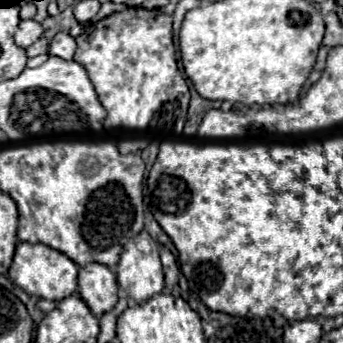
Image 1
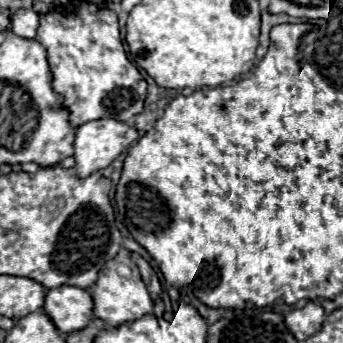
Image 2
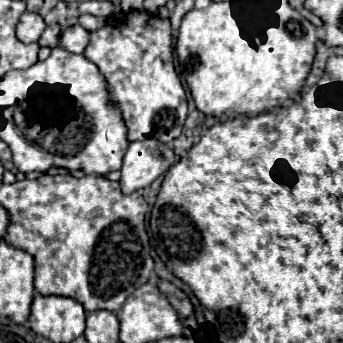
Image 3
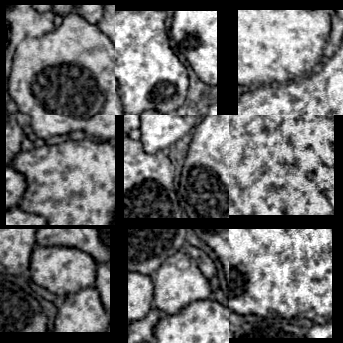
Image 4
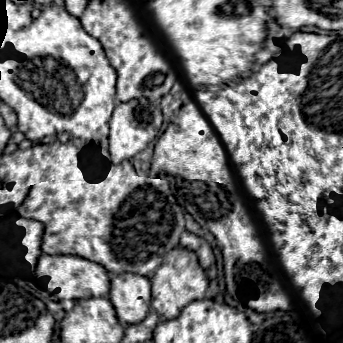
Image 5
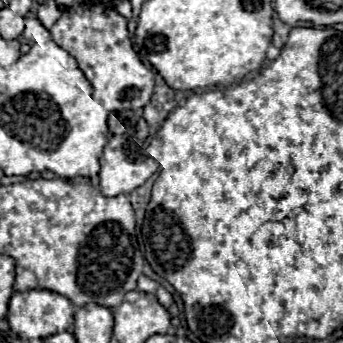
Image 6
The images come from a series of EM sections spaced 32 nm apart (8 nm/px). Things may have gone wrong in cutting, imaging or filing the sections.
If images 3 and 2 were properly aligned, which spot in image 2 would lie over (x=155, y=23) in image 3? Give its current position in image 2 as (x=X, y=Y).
(x=101, y=16)

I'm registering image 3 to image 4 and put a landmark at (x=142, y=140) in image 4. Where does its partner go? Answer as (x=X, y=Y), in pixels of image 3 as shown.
(x=120, y=181)

